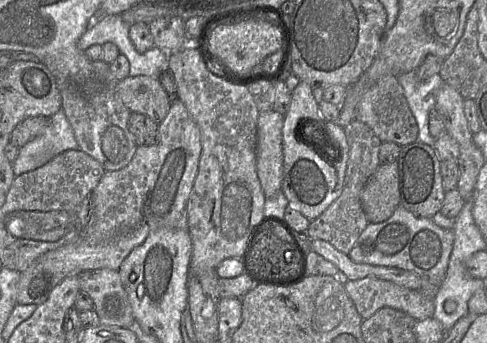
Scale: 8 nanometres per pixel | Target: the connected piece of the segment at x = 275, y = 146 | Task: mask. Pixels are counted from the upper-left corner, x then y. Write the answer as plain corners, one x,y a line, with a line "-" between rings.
260,111
257,122
256,170
265,198
276,195
283,181
282,127
280,113

